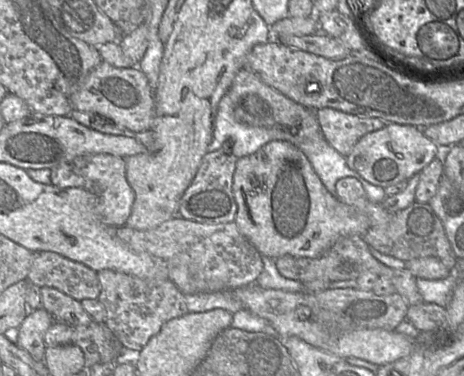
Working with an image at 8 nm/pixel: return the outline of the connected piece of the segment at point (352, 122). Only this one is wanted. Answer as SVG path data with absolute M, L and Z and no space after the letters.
M332 108L316 110L316 117L326 142L344 157L362 136L386 125L378 118L359 117Z

